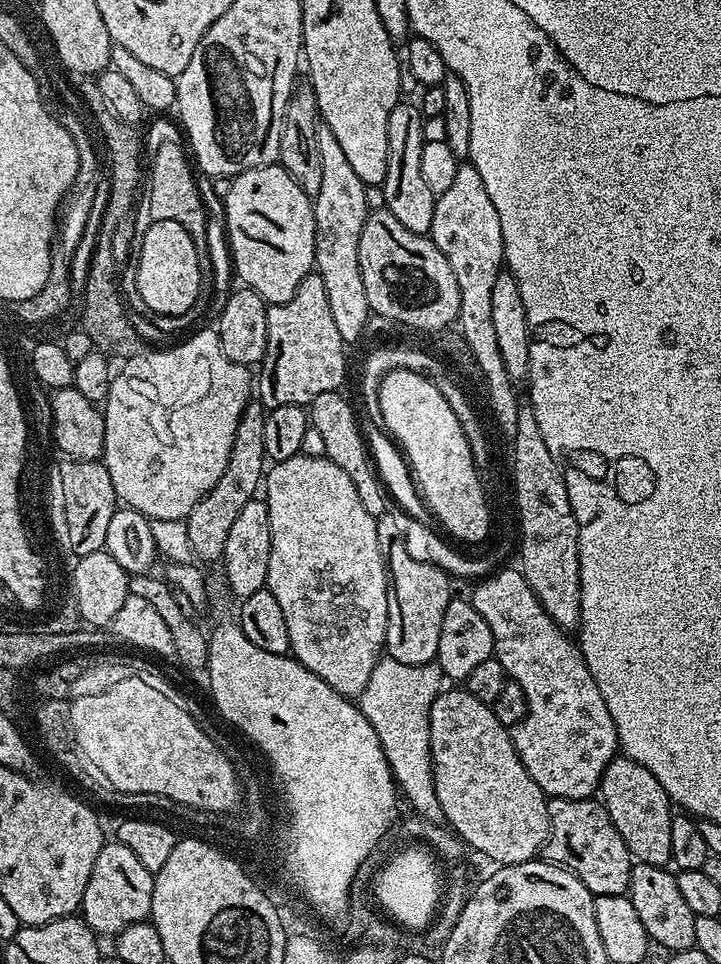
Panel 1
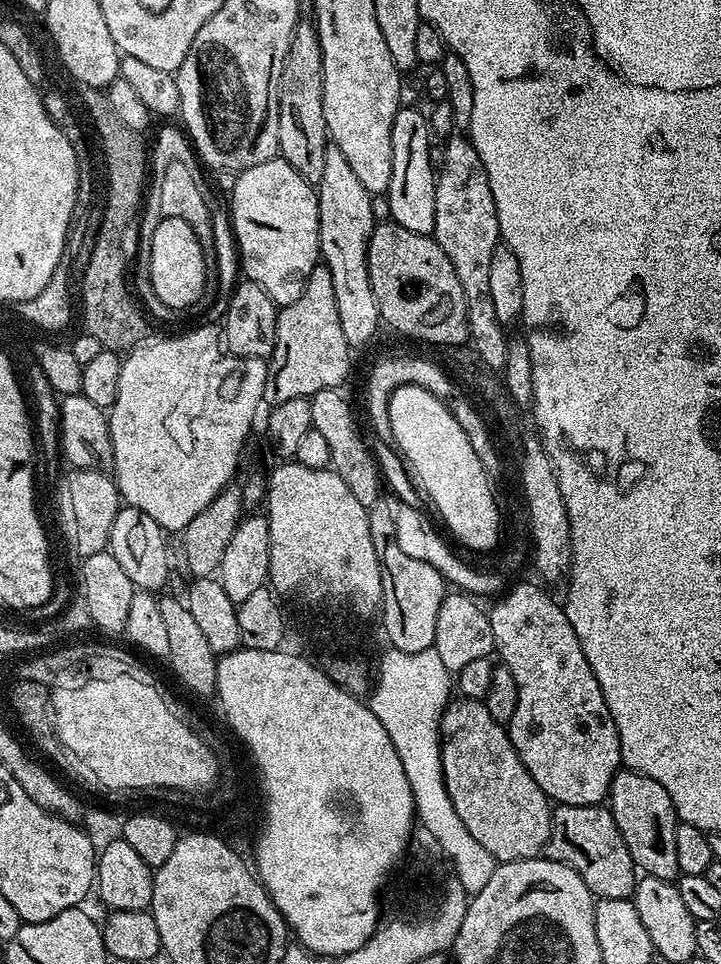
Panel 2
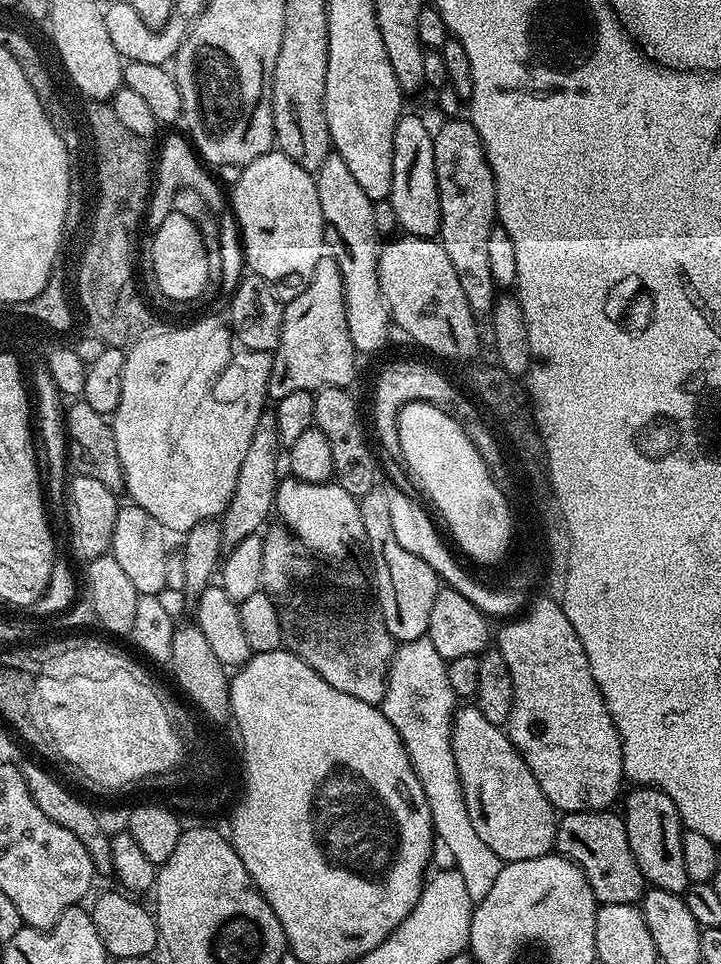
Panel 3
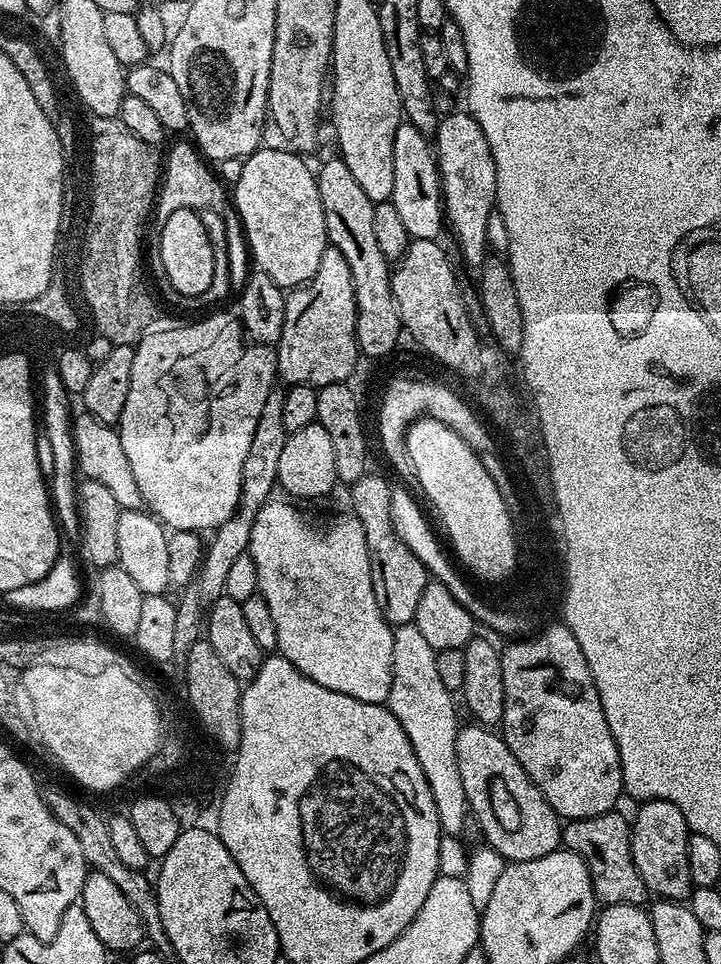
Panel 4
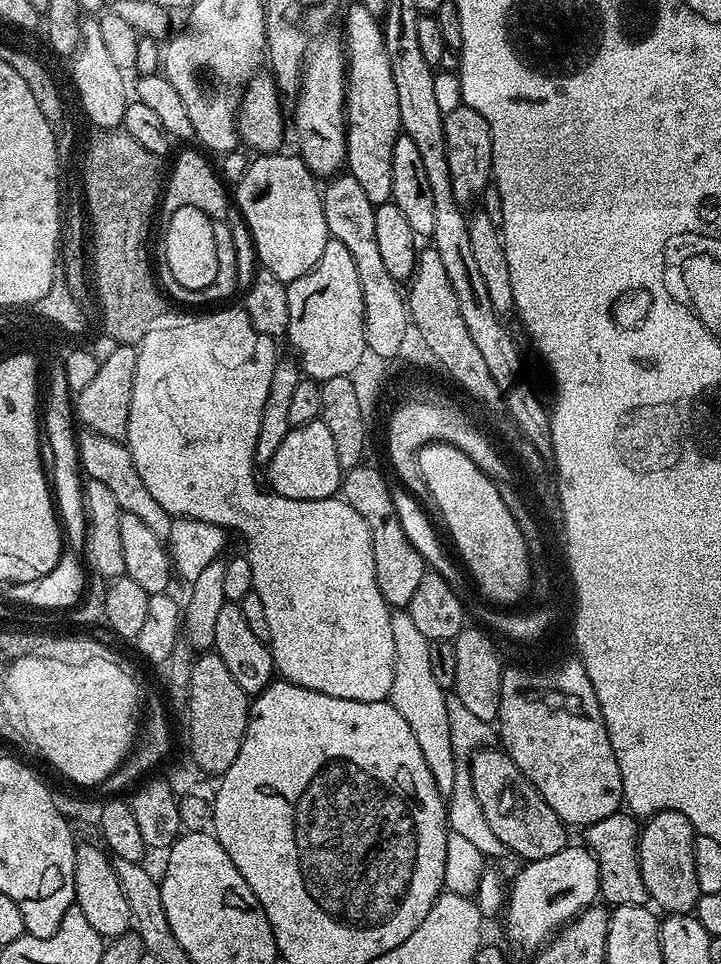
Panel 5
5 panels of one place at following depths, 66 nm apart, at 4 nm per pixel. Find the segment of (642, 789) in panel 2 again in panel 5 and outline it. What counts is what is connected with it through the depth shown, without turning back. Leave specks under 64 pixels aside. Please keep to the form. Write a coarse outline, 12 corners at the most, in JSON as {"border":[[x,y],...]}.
{"border":[[656,812],[640,829],[642,882],[661,913],[701,896],[690,818]]}

